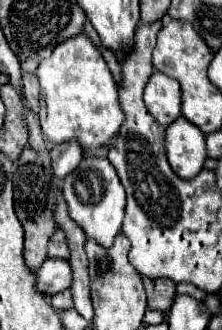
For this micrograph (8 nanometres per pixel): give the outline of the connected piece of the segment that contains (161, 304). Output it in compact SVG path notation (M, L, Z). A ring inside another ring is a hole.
M143 276L143 286L147 292L147 308L167 312L167 302L171 302L171 294L175 294L175 282Z

